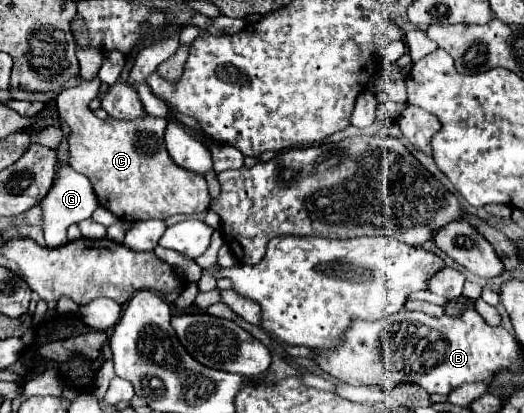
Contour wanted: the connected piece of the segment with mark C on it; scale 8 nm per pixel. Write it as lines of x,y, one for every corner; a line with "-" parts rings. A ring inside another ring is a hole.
81,77
77,79
79,79
77,87
65,89
58,95
57,113
59,113
59,119
69,127
69,165
91,181
99,203
105,209
111,209
111,213
115,213
123,221
167,219
169,215
175,215
175,213
191,215
191,213
205,211
211,203
205,177
177,167
173,159
169,157
169,153
165,151
163,133
165,133
167,121
159,117
151,117
151,115
145,115
133,121
117,121
113,117
97,119
88,105
91,99
97,97
99,83
97,79
93,81
83,81

